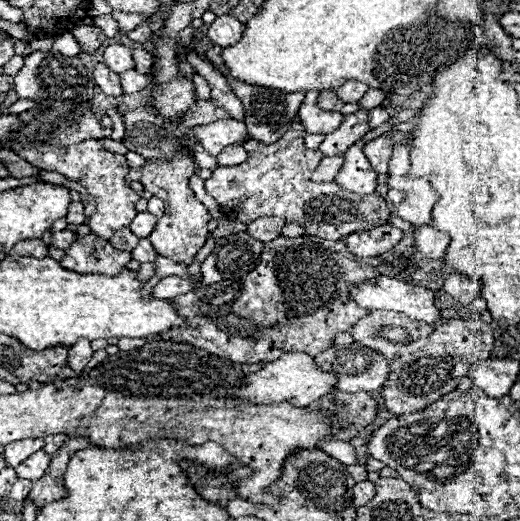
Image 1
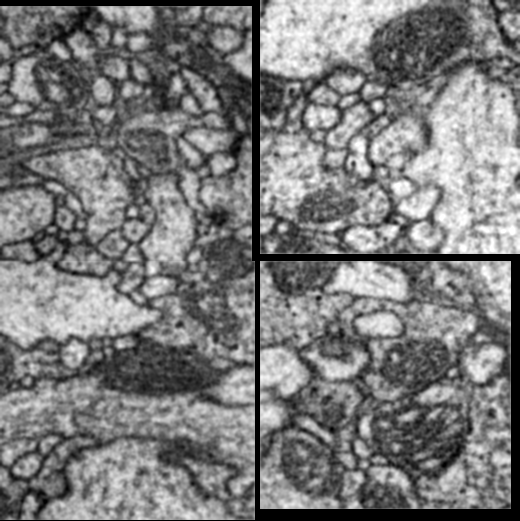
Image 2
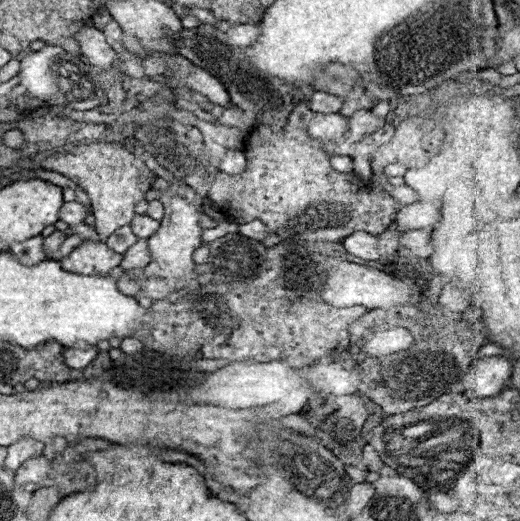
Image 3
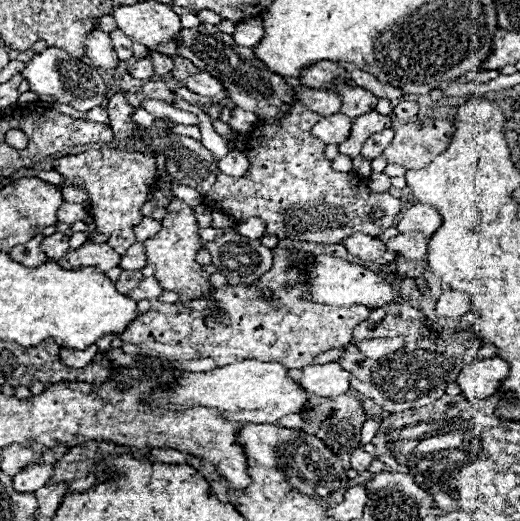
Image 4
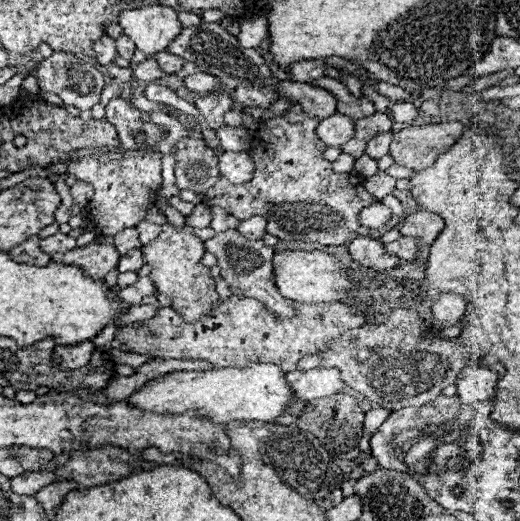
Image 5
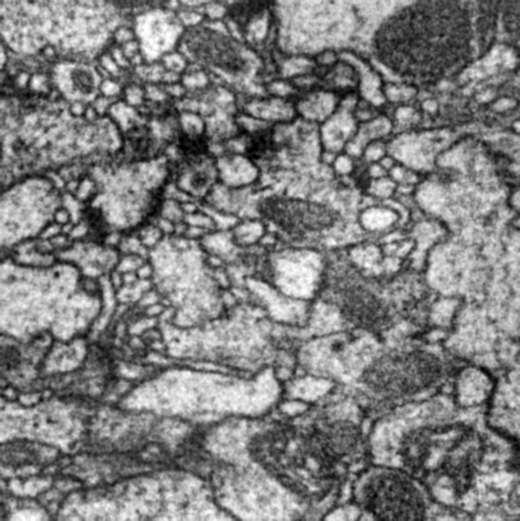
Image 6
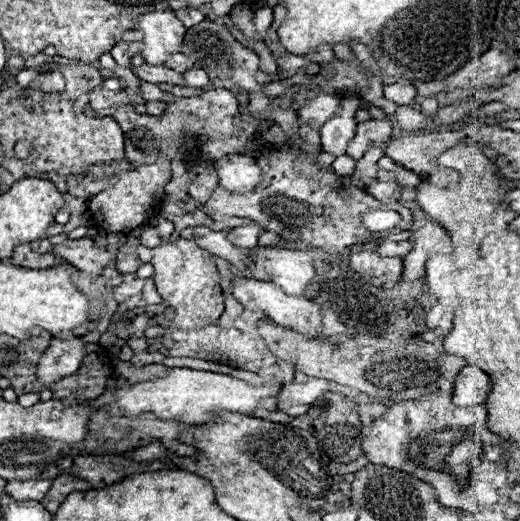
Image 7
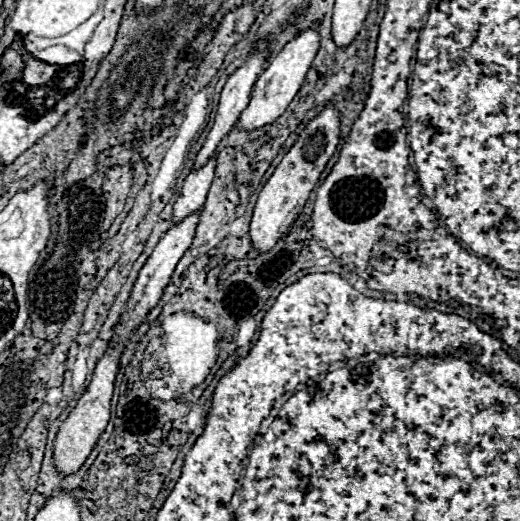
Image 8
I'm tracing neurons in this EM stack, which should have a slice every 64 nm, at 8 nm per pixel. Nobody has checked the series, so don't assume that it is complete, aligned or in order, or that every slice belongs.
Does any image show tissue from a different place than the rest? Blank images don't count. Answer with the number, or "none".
8

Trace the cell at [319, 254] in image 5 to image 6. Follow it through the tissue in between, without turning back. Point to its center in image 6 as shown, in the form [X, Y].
[299, 274]

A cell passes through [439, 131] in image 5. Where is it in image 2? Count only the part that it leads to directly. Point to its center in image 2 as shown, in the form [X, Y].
[408, 132]

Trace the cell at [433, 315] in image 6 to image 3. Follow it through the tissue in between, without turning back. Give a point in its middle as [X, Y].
[454, 301]

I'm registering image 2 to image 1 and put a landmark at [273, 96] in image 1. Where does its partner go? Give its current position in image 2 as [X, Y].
[272, 89]

